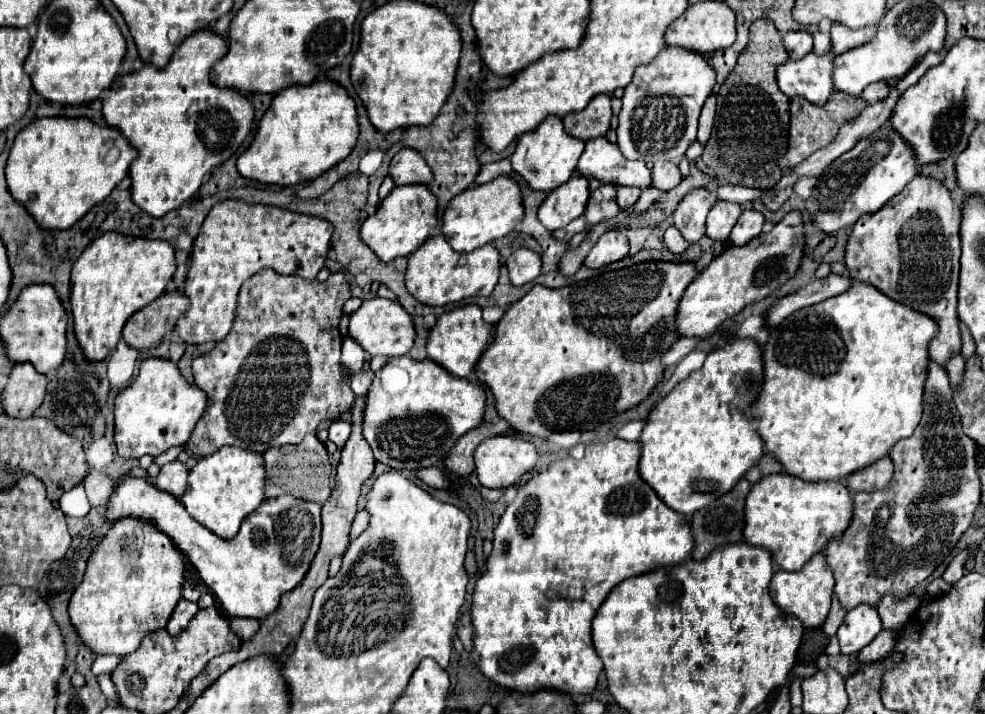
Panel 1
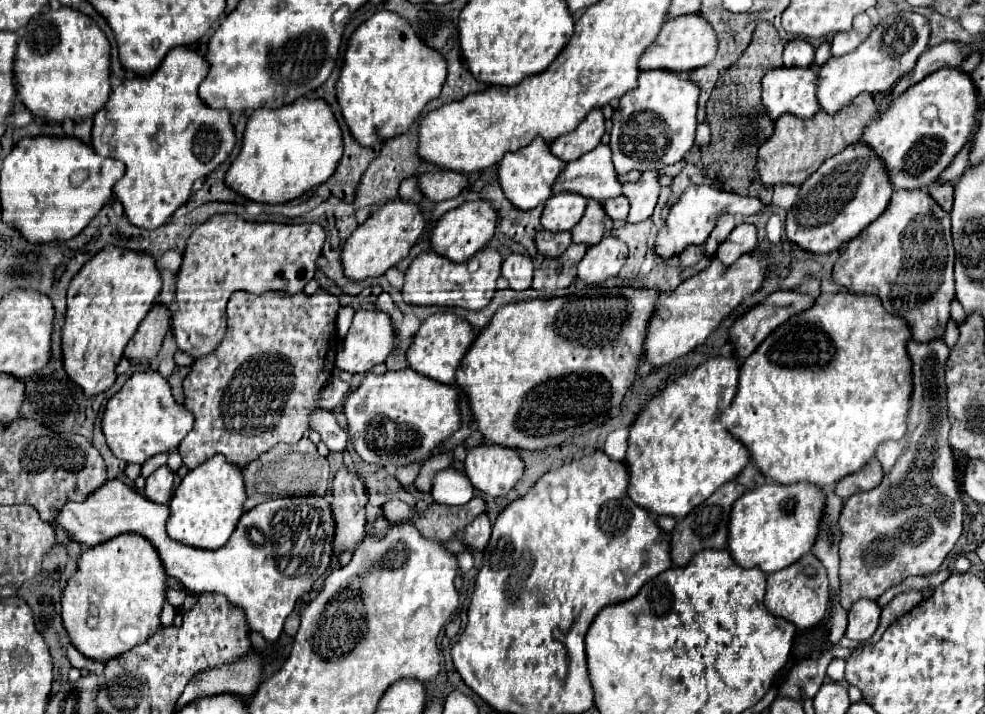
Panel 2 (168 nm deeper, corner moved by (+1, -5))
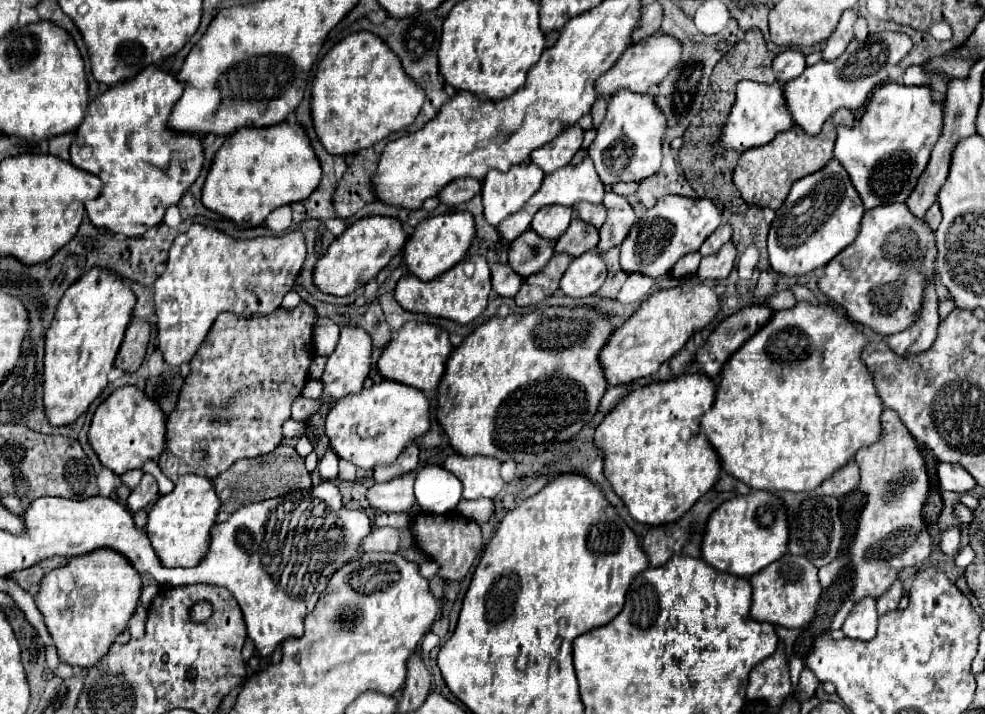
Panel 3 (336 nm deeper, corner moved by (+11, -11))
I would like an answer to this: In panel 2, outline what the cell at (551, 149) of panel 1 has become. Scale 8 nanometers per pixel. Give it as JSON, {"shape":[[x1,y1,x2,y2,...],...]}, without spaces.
{"shape":[[535,138,535,142,531,142,531,146,525,146,517,152,503,156,503,160,499,162,497,180,499,180,503,194,517,210,531,210,551,196,551,188,555,184,555,178,561,174,563,164,565,164,563,160,559,160,551,154,549,146,543,146,543,142,539,142,539,138]]}

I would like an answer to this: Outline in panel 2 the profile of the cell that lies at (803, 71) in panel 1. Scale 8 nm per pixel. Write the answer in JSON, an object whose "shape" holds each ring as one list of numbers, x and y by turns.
{"shape":[[775,68,761,78,761,100,765,114,775,122,781,114,811,118,819,104,815,102,815,68]]}

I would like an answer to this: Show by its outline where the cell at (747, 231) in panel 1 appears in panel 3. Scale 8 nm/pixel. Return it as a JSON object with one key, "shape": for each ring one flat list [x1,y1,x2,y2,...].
{"shape":[[729,242,717,254,705,256,701,260,697,276,701,280,725,280,729,276,729,272,733,270,735,258,737,258,737,246,733,242]]}

